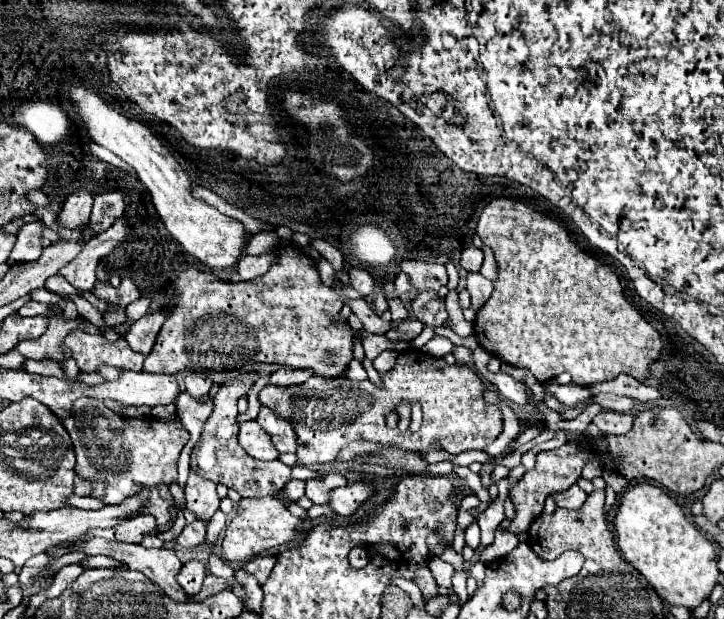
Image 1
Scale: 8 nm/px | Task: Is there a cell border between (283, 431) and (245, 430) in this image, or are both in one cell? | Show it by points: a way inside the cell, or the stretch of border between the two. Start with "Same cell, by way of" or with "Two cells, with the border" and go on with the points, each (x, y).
Two cells, with the border (256, 421), (267, 431), (267, 434), (269, 434), (271, 440), (273, 441), (273, 444), (275, 445), (275, 448), (277, 448), (277, 450), (281, 453)

